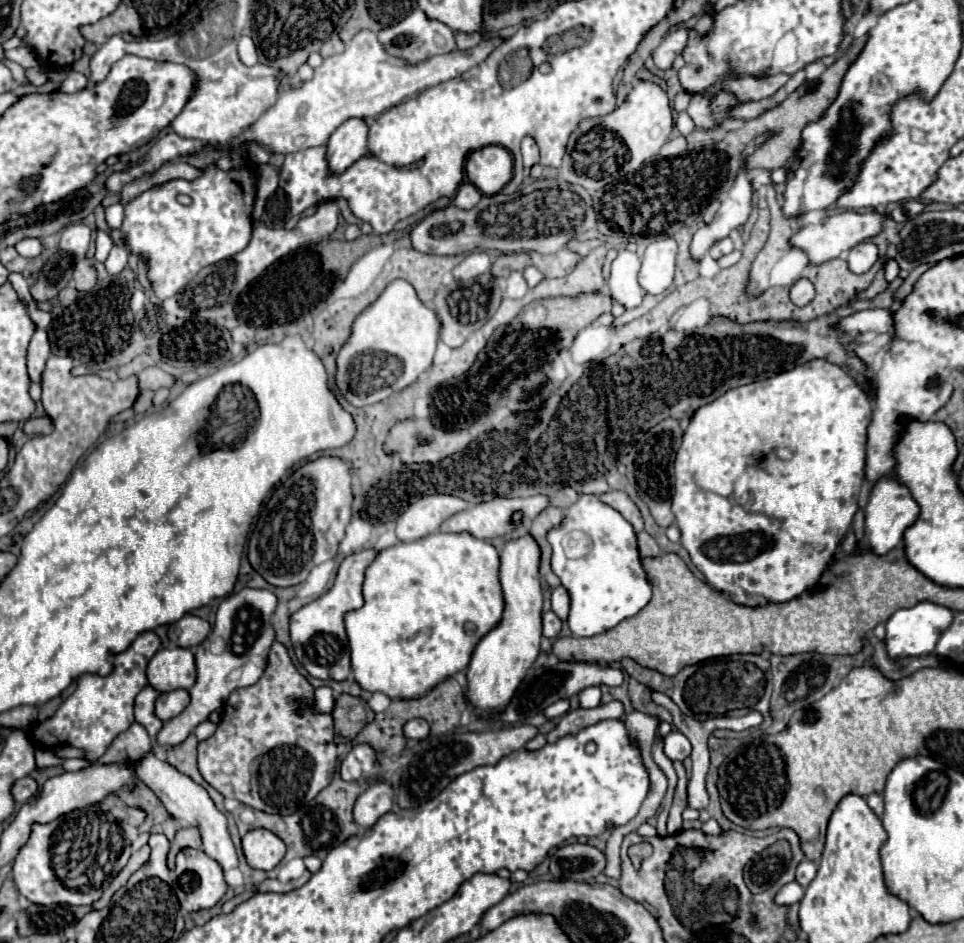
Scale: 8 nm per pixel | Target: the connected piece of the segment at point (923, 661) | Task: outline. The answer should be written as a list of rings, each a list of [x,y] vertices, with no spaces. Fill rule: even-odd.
[[[876,640],[876,652],[872,656],[872,662],[874,666],[888,678],[888,680],[902,680],[914,672],[918,672],[920,668],[926,668],[926,666],[944,666],[944,660],[938,662],[936,656],[928,656],[928,658],[908,658],[908,662],[892,662],[892,658],[888,658],[886,654],[886,648],[880,640]]]

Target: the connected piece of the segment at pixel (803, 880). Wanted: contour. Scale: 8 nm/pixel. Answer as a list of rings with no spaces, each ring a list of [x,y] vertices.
[[[804,860],[804,862],[800,862],[800,866],[798,866],[798,870],[796,870],[796,882],[802,886],[802,888],[806,888],[814,878],[816,878],[816,864],[814,862],[810,862],[810,860]]]

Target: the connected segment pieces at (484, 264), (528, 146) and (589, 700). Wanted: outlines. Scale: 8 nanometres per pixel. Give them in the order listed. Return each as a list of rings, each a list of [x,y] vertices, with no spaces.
[[[472,252],[458,266],[454,266],[452,274],[458,280],[468,280],[488,272],[490,268],[492,268],[492,258],[486,252]]]
[[[526,136],[522,140],[522,158],[524,158],[524,168],[532,168],[538,162],[538,146],[534,142],[534,138]]]
[[[590,686],[580,692],[580,706],[582,708],[596,708],[600,704],[600,688]]]

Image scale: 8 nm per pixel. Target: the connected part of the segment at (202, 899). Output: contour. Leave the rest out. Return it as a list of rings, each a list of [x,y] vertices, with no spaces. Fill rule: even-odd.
[[[184,848],[176,856],[172,888],[186,912],[214,908],[226,894],[226,882],[220,864],[208,858],[202,850],[194,848]]]

